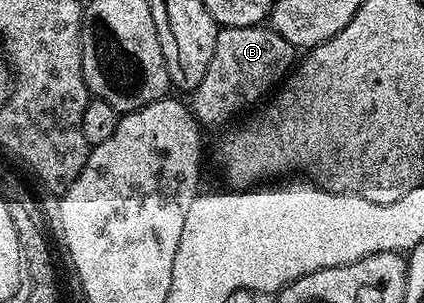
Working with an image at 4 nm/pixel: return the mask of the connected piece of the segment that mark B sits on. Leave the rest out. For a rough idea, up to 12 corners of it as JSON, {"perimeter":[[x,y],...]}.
{"perimeter":[[272,26],[220,28],[191,110],[225,127],[292,72]]}

